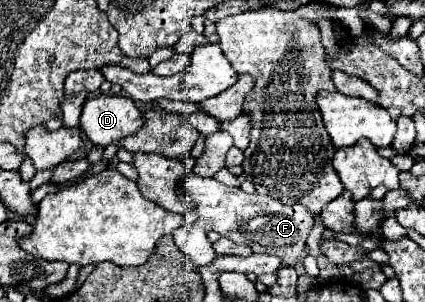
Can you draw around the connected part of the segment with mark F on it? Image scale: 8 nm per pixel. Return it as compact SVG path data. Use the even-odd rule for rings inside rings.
M193 172L187 174L183 184L183 196L191 196L195 202L195 212L185 216L181 228L173 232L175 244L187 256L209 256L207 230L217 230L217 234L227 236L237 244L249 246L253 252L267 252L281 258L283 266L293 266L303 254L305 240L313 226L313 212L305 206L281 204L271 196L245 194L241 188L231 188L215 178L201 178Z

